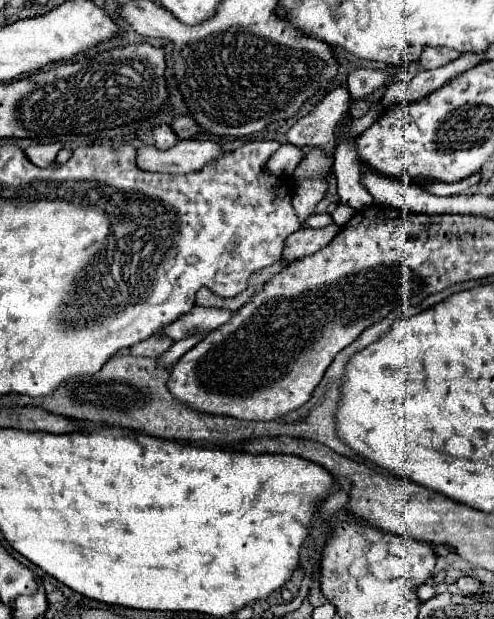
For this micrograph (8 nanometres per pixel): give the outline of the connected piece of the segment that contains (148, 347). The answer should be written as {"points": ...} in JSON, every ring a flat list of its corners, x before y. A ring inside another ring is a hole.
{"points":[[156,333,156,335,152,335,150,339,146,339,146,341,138,343,138,345,134,345,134,347,130,349,130,353,132,353,132,355,158,357,158,355,162,355,164,351,168,351,172,345,174,345,172,339,168,339,168,337,162,335,162,333]]}

